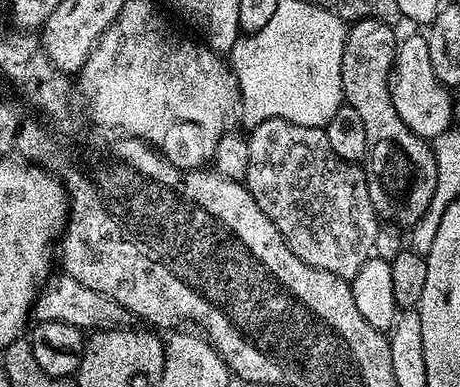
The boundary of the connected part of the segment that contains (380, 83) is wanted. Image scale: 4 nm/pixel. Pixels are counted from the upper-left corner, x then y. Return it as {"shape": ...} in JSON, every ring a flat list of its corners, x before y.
{"shape":[[356,19,349,24,344,53,340,61,342,74,342,97,345,106,356,109,364,124,364,134,368,147,364,160,366,173,366,194,369,202,374,203,410,203,410,219,419,220,430,207,437,183,437,157,434,148,425,139,421,139,404,121,400,121,400,113,396,113,396,105,392,105,390,92,390,73,394,70,394,54,398,51,399,36,394,36,395,28,379,19]]}

